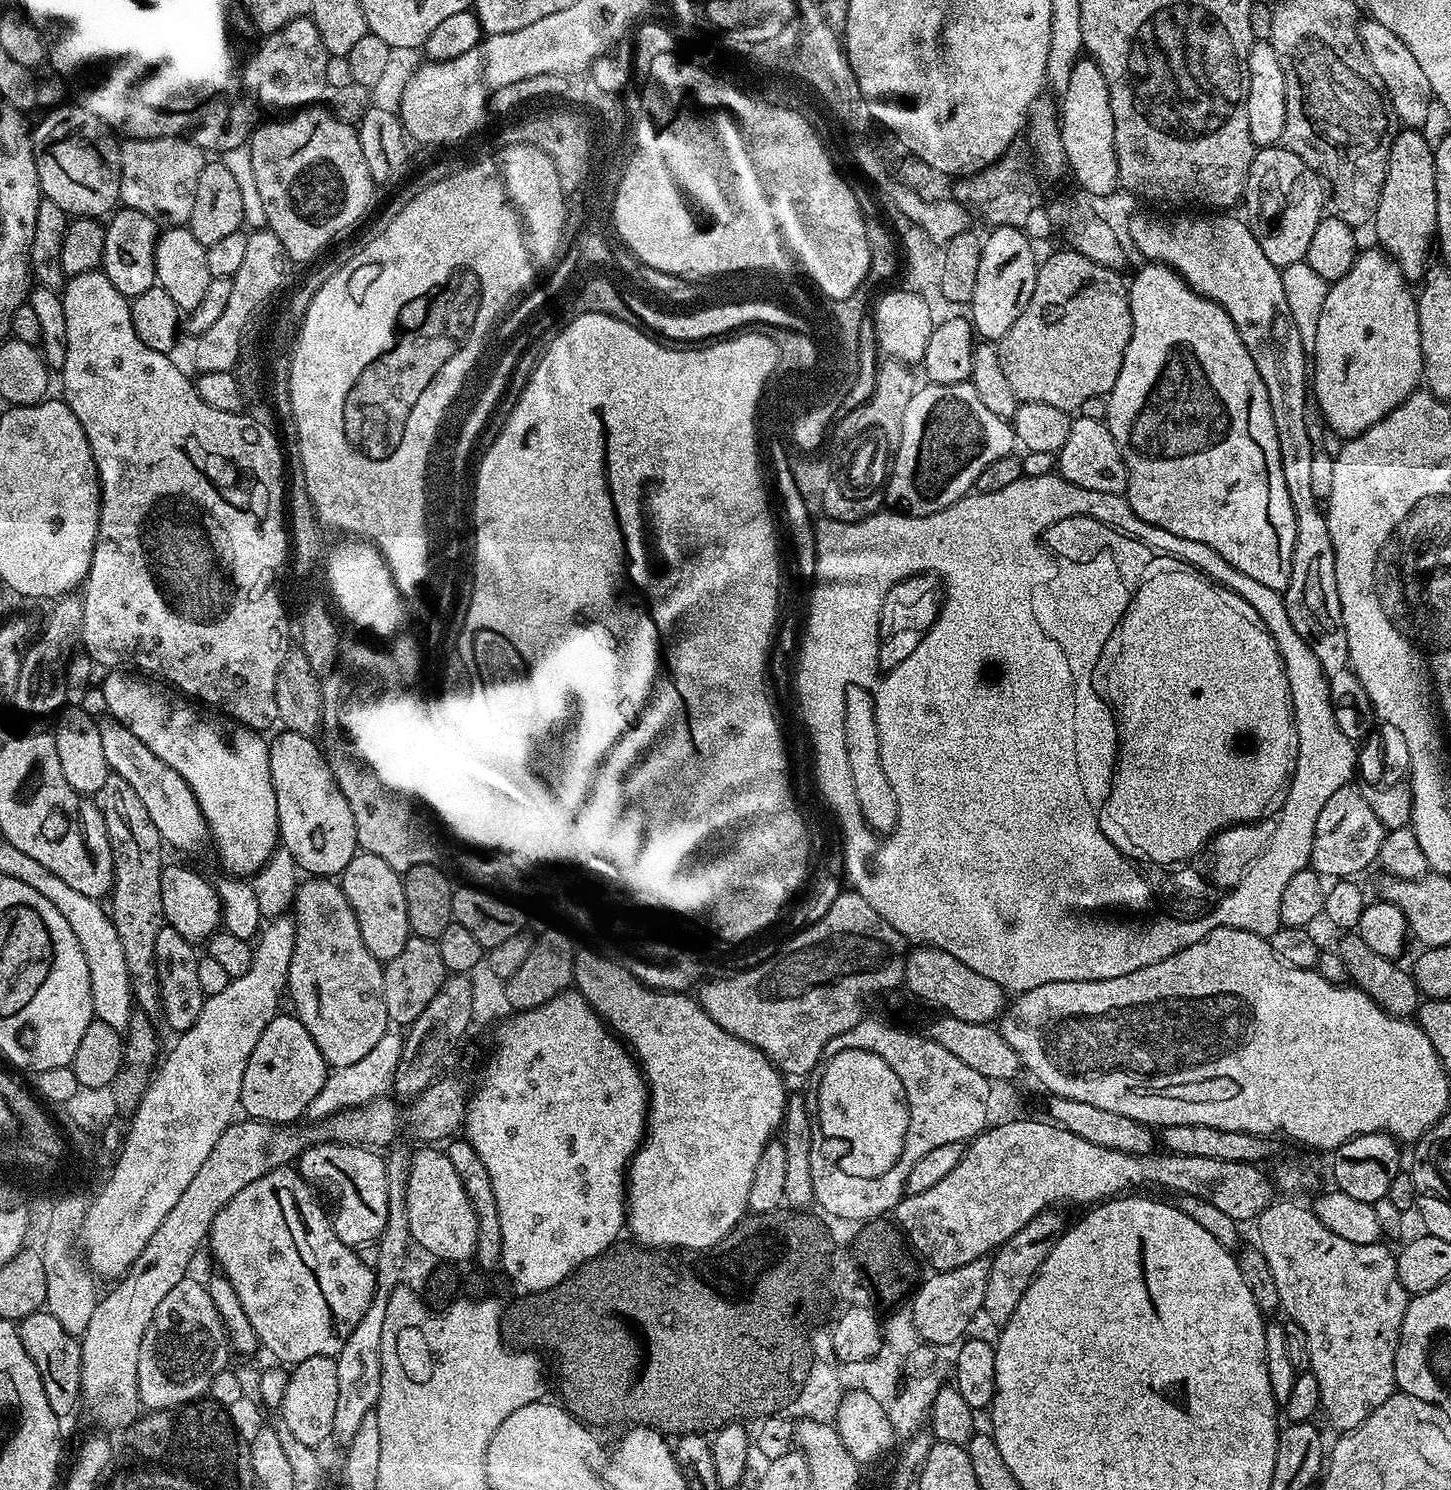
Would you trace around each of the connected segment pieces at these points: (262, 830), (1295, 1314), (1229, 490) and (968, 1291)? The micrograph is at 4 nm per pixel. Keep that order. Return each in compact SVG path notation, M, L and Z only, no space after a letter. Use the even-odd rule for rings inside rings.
M112 670L105 676L108 676L104 680L107 715L128 727L135 737L140 738L158 758L166 762L167 766L173 767L189 784L208 824L211 847L216 847L216 856L220 859L221 866L228 871L225 873L232 878L251 877L272 857L280 840L278 798L274 794L274 782L270 774L269 741L263 740L260 737L263 735L257 729L237 724L235 720L217 718L215 715L200 716L199 707L196 709L183 704L188 702L181 699L171 687L155 679L128 670Z
M1280 1198L1272 1203L1269 1208L1256 1217L1254 1227L1256 1227L1256 1236L1258 1247L1270 1262L1270 1274L1274 1274L1274 1283L1278 1285L1278 1298L1280 1299L1280 1308L1282 1312L1288 1315L1287 1319L1293 1324L1300 1324L1302 1330L1306 1330L1306 1342L1310 1346L1310 1362L1312 1363L1311 1371L1318 1378L1318 1390L1320 1391L1321 1409L1328 1415L1328 1424L1337 1428L1337 1433L1347 1434L1353 1428L1358 1427L1364 1419L1368 1417L1375 1408L1382 1406L1386 1398L1390 1398L1393 1392L1397 1391L1396 1387L1396 1351L1400 1341L1400 1331L1402 1330L1402 1318L1408 1309L1409 1294L1398 1282L1398 1270L1396 1269L1396 1258L1393 1249L1388 1249L1384 1242L1377 1242L1370 1245L1358 1245L1355 1242L1348 1242L1345 1238L1340 1238L1333 1231L1319 1221L1315 1216L1313 1209L1306 1206L1303 1208L1300 1204L1295 1204L1295 1199Z
M1148 262L1136 272L1136 277L1128 284L1128 301L1130 302L1130 318L1132 333L1130 346L1126 346L1126 358L1122 358L1122 370L1118 370L1118 382L1114 382L1112 391L1108 393L1108 414L1106 423L1110 434L1114 434L1114 442L1118 442L1118 450L1122 450L1122 458L1128 471L1127 497L1134 514L1142 518L1142 522L1150 522L1150 526L1162 526L1162 530L1170 530L1170 534L1178 534L1178 538L1190 538L1190 542L1203 542L1218 550L1230 566L1238 566L1242 574L1255 578L1270 586L1270 590L1283 593L1290 586L1292 573L1292 555L1296 545L1296 515L1290 502L1290 493L1286 491L1286 478L1282 478L1282 462L1278 454L1278 434L1274 434L1274 418L1270 415L1270 398L1266 398L1266 386L1262 382L1262 374L1258 374L1258 366L1254 366L1254 358L1250 358L1250 350L1242 342L1230 314L1218 306L1210 298L1198 294L1173 268L1164 264Z
M980 1257L974 1259L972 1262L968 1262L968 1268L966 1270L960 1270L957 1267L957 1271L952 1271L952 1274L948 1276L938 1276L938 1278L931 1278L927 1275L923 1279L923 1284L915 1289L912 1299L912 1308L910 1308L910 1315L913 1322L913 1326L916 1328L917 1334L927 1344L956 1344L957 1342L965 1339L968 1327L972 1324L972 1319L977 1315L981 1315L984 1300L986 1296L986 1285L989 1277L989 1266L991 1259L989 1257Z

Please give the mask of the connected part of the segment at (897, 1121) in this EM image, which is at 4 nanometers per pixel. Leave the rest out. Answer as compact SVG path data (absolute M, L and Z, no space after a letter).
M858 1044L856 1050L844 1048L844 1054L832 1062L826 1074L822 1118L826 1132L844 1140L844 1156L840 1158L844 1174L870 1176L870 1170L886 1170L896 1158L904 1132L910 1132L912 1100L898 1070L882 1054Z

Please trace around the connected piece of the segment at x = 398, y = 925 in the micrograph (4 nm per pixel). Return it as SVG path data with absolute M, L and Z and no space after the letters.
M360 850L350 866L346 866L338 883L344 889L346 902L350 902L354 910L354 918L358 918L358 930L362 930L362 942L366 942L366 950L370 950L370 954L374 954L374 958L381 962L398 958L412 930L406 914L406 890L401 873L386 866L378 854Z

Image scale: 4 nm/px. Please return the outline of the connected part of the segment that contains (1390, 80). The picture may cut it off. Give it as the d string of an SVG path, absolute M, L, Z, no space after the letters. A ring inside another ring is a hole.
M1371 18L1361 23L1360 41L1366 50L1366 58L1370 58L1370 66L1374 66L1374 74L1382 78L1386 94L1394 106L1397 121L1404 128L1423 129L1423 124L1427 122L1432 108L1434 109L1434 97L1422 66L1418 66L1414 54L1410 54L1410 46L1406 46L1406 42L1402 42L1402 38L1394 34L1394 30Z

